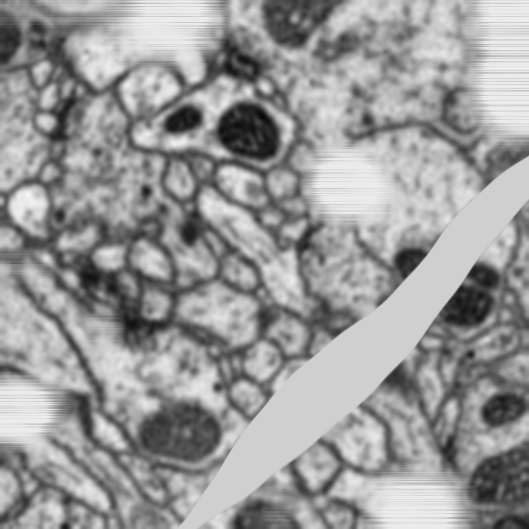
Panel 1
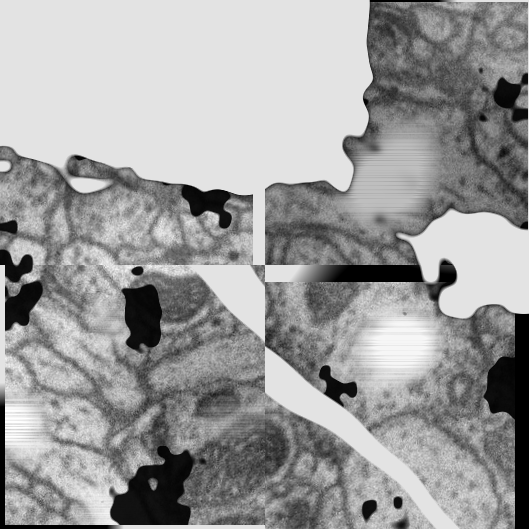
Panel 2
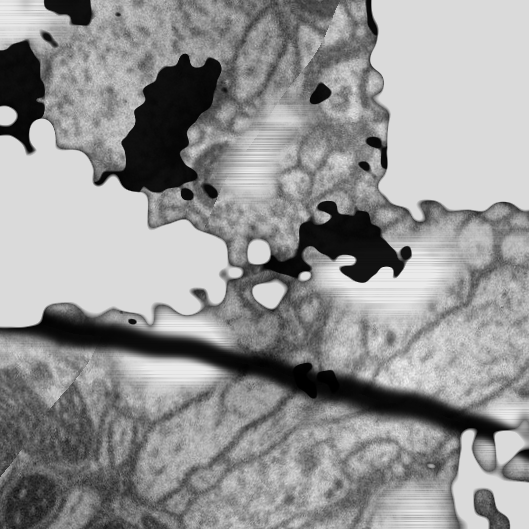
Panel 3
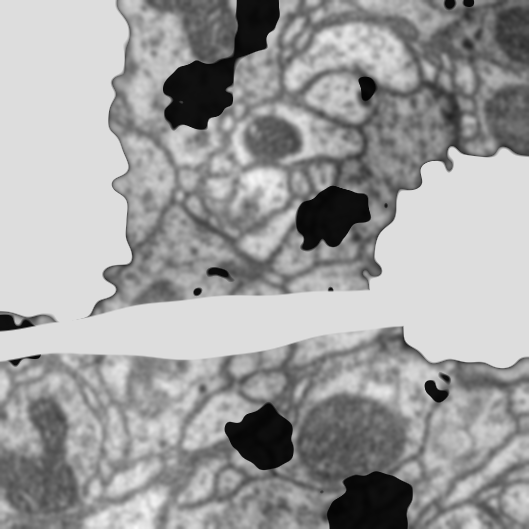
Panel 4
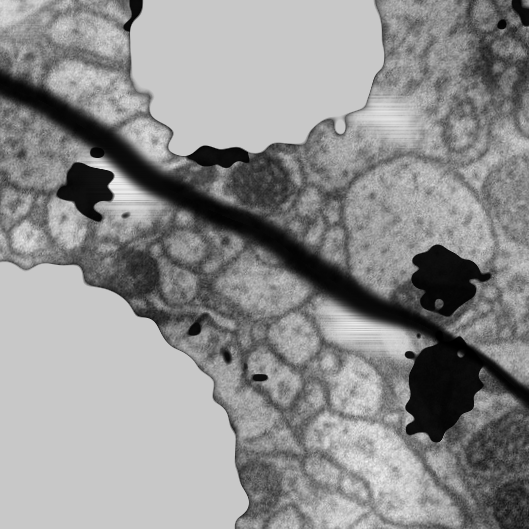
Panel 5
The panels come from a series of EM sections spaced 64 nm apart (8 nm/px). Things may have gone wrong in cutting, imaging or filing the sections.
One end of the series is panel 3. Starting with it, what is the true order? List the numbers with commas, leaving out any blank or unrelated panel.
3, 2, 5, 1, 4

